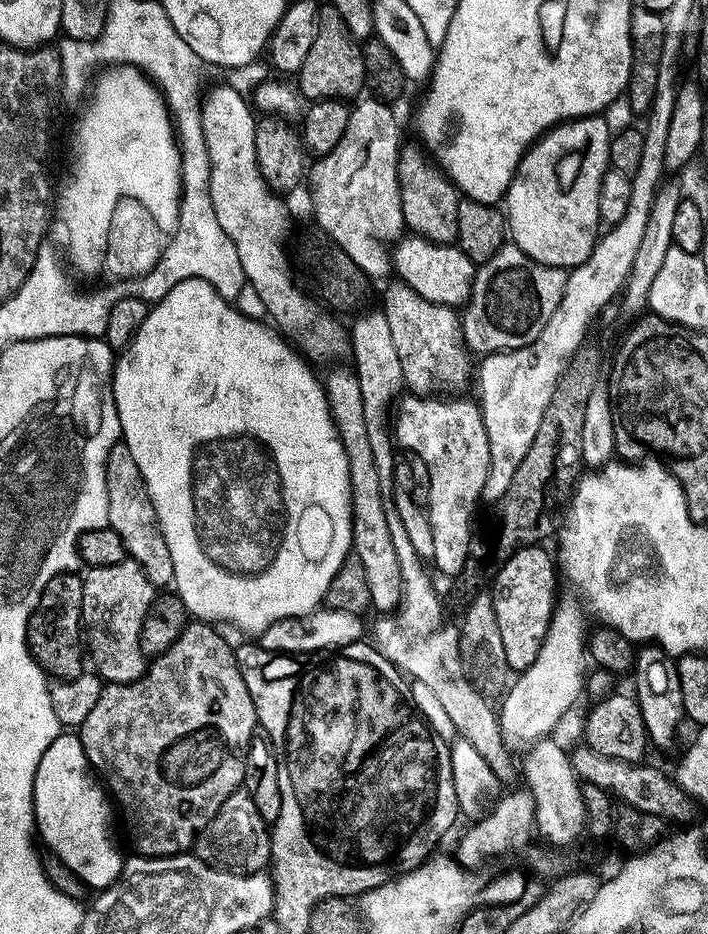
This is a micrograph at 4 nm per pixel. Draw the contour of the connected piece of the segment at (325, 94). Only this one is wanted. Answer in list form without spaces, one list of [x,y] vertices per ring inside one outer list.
[[[325,3],[317,14],[317,33],[306,60],[298,73],[298,91],[305,101],[342,100],[351,101],[365,91],[364,63],[360,53],[361,45],[351,36],[346,22],[331,3]]]

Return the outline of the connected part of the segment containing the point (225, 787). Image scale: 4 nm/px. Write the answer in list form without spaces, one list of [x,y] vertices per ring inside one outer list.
[[[234,672],[230,682],[230,690],[240,686],[240,692],[228,694],[236,694],[240,700],[156,700],[156,694],[154,700],[146,700],[141,680],[118,684],[111,689],[112,696],[100,695],[79,729],[89,765],[100,768],[111,799],[120,803],[139,855],[151,858],[187,853],[200,831],[203,833],[212,823],[227,796],[243,785],[248,747],[258,728],[256,707],[252,700],[246,700],[252,695],[242,673]]]

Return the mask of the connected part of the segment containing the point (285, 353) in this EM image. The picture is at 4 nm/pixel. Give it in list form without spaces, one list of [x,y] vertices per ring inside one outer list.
[[[186,278],[186,282],[178,282],[178,286],[174,286],[174,290],[170,290],[166,294],[166,298],[155,301],[149,307],[148,316],[142,322],[142,326],[138,326],[138,330],[136,331],[136,335],[132,337],[132,341],[130,341],[127,348],[119,353],[118,359],[115,361],[112,369],[112,397],[116,403],[118,418],[120,419],[122,443],[130,450],[130,454],[134,454],[134,462],[142,474],[144,485],[150,494],[150,502],[154,506],[156,517],[160,523],[160,529],[166,538],[166,546],[170,550],[170,558],[174,562],[172,584],[174,585],[175,595],[179,596],[180,600],[185,604],[185,610],[188,612],[189,617],[196,618],[197,616],[200,620],[221,620],[224,624],[233,624],[236,628],[245,628],[248,632],[260,634],[263,633],[264,629],[269,628],[271,624],[276,623],[277,620],[303,618],[309,612],[317,611],[321,607],[324,595],[334,578],[334,574],[338,574],[338,570],[344,564],[344,559],[349,556],[354,548],[354,533],[352,530],[352,483],[350,482],[350,470],[348,469],[348,455],[344,453],[344,444],[340,441],[340,432],[336,428],[335,422],[332,421],[332,411],[328,409],[328,394],[325,385],[321,381],[320,384],[316,381],[315,374],[304,365],[305,357],[299,351],[296,353],[283,340],[285,337],[275,327],[269,326],[267,323],[264,325],[260,320],[251,320],[250,317],[243,316],[238,309],[232,307],[236,306],[222,299],[205,280]]]

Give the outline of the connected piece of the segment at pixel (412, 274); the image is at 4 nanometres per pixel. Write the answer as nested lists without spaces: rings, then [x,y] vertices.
[[[405,235],[394,248],[394,272],[422,298],[459,309],[468,301],[477,265],[458,246],[435,244],[421,236]]]

